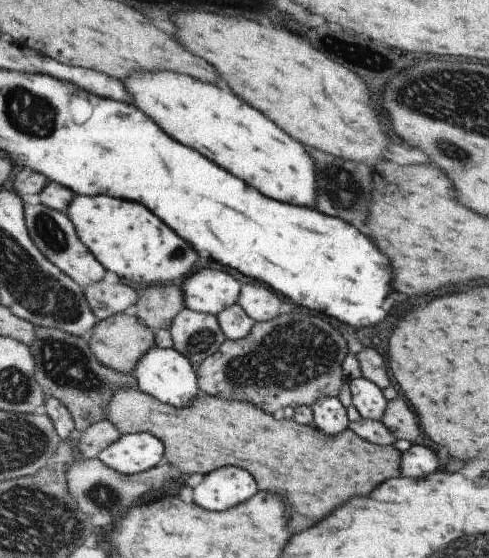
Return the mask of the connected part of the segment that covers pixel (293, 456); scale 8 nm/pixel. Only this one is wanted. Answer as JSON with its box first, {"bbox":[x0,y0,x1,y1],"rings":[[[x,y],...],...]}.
{"bbox":[105,387,401,535],"rings":[[[119,387],[115,391],[115,395],[111,397],[111,401],[105,405],[105,415],[107,415],[107,421],[111,421],[123,435],[139,432],[155,434],[155,437],[166,445],[165,459],[181,476],[193,475],[193,473],[207,476],[211,471],[217,471],[225,465],[239,465],[239,467],[255,473],[255,479],[259,481],[261,491],[279,493],[279,495],[287,497],[289,501],[295,501],[295,525],[291,525],[291,529],[295,529],[295,535],[303,533],[305,529],[309,529],[309,527],[317,525],[319,521],[323,521],[325,517],[329,517],[335,507],[341,507],[351,497],[355,497],[355,495],[365,497],[381,481],[399,477],[399,453],[401,451],[395,447],[367,443],[351,429],[346,429],[339,435],[327,435],[327,433],[311,427],[311,424],[303,427],[292,418],[284,419],[278,414],[267,413],[261,407],[257,407],[255,403],[247,401],[223,399],[223,397],[213,397],[213,395],[203,393],[191,403],[191,407],[175,407],[167,402],[159,401],[159,398],[145,393],[140,388]]]}

